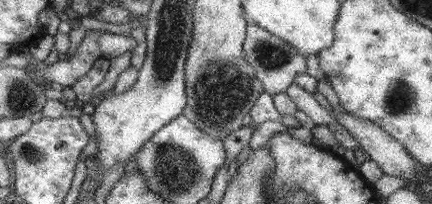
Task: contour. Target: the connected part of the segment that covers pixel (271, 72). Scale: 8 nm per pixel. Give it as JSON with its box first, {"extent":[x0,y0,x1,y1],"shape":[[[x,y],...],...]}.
{"extent":[242,22,307,96],"shape":[[[255,22],[247,25],[246,40],[242,47],[245,51],[247,63],[254,67],[255,75],[258,76],[259,81],[266,88],[266,92],[271,96],[286,92],[289,86],[294,84],[293,81],[297,78],[297,75],[303,74],[307,70],[306,58],[298,53],[294,46],[283,42],[282,38],[272,35]]]}

